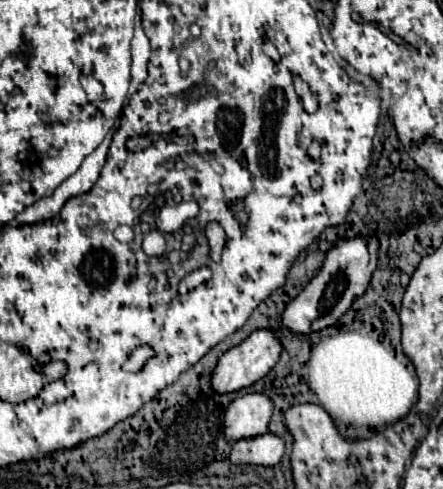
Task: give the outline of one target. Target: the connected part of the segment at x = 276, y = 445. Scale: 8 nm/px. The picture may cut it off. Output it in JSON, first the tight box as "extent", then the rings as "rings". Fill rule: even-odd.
{"extent":[232,433,284,465],"rings":[[[274,433],[256,435],[252,439],[242,439],[232,445],[232,463],[254,463],[254,465],[276,465],[284,455],[284,437]]]}

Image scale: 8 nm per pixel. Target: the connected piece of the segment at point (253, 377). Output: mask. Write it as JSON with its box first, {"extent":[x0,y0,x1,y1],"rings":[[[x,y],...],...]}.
{"extent":[212,329,282,393],"rings":[[[256,329],[252,331],[240,345],[232,347],[230,351],[226,351],[212,375],[212,387],[218,393],[230,393],[230,391],[238,391],[242,387],[248,387],[252,383],[256,383],[258,379],[262,379],[280,359],[282,355],[282,343],[276,337],[276,333],[272,329]]]}

